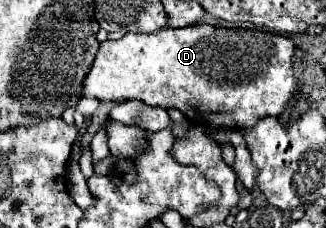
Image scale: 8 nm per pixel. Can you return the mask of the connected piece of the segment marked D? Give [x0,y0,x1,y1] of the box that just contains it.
[82,24,296,128]

